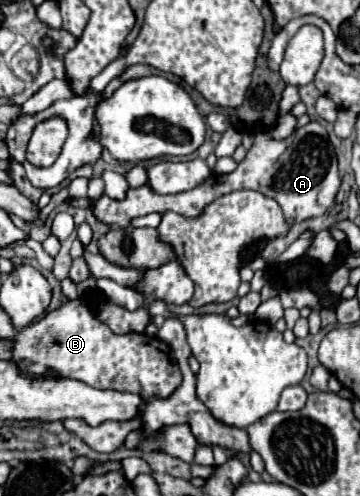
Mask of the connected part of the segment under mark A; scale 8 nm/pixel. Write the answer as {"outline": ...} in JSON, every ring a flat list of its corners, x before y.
{"outline":[[308,123,304,127,300,127,298,131,294,131,288,139,286,139,286,147,284,141,272,141,268,137,268,133,258,133,256,141,252,145,252,149,248,151,246,159,242,163,238,163,236,171,228,173,228,175,212,175,208,177,202,185,184,191,184,193,176,193,176,195,158,195,154,193,148,185,142,185,138,189,128,189,128,197,124,197,124,201,112,201,110,197,98,197,98,199,66,199,66,205,72,207,92,207,96,219,104,225,114,225,114,227,128,227,132,219,140,217,140,215,148,215,148,213,166,213,166,211,174,211,180,213,184,217,196,217,200,215,200,211,214,199,232,193,236,189,254,189,260,191,272,199,276,199,284,211,284,219,288,221,288,225,296,223,296,221,304,221,310,217,318,217,324,215,326,209,332,205,332,201,336,199,338,191,340,191,340,173,338,173,338,159,334,153,334,147,328,139,326,129,320,123]]}

